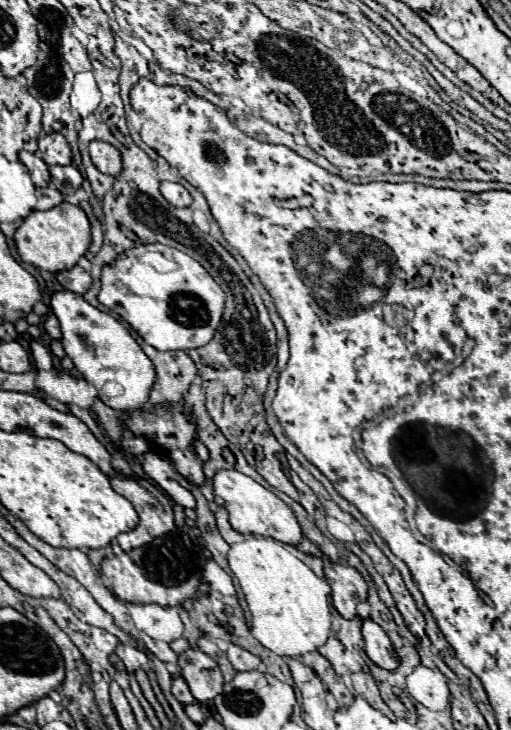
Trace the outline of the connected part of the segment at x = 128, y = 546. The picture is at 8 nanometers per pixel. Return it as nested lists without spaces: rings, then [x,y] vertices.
[[[112,476],[110,482],[112,482],[112,488],[114,488],[120,496],[124,496],[126,500],[132,502],[132,506],[136,508],[136,512],[138,512],[138,516],[140,516],[140,522],[138,522],[136,528],[132,528],[130,532],[120,534],[120,536],[116,538],[124,552],[130,552],[132,548],[144,546],[144,544],[152,542],[152,540],[158,538],[158,536],[164,536],[168,530],[174,528],[174,512],[172,512],[172,503],[170,499],[161,492],[161,490],[156,490],[152,484],[144,484],[144,482],[136,480],[136,478],[124,478],[124,476]]]

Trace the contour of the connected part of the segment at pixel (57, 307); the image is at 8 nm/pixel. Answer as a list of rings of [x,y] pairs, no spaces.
[[[70,290],[54,292],[50,298],[50,308],[54,316],[60,320],[64,352],[66,356],[70,356],[78,372],[86,380],[90,380],[98,390],[102,390],[106,382],[116,382],[122,386],[122,394],[118,396],[100,394],[100,400],[118,412],[144,406],[148,402],[148,394],[156,376],[154,364],[142,352],[142,348],[132,338],[128,328],[124,328],[112,314],[94,308],[80,294],[74,294]]]

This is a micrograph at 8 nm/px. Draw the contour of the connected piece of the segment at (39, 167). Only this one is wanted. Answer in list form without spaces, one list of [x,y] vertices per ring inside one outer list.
[[[20,150],[20,152],[18,152],[18,158],[20,158],[20,162],[28,168],[30,178],[32,178],[32,182],[34,182],[36,186],[42,186],[42,188],[48,186],[50,174],[48,174],[48,166],[44,164],[42,158],[38,158],[36,154],[26,152],[26,150]]]

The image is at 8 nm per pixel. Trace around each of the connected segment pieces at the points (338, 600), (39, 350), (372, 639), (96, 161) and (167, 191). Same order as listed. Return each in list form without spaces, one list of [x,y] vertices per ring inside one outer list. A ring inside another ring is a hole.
[[[324,564],[326,580],[332,588],[332,604],[340,616],[356,618],[356,604],[368,598],[368,584],[358,570],[342,564]]]
[[[20,334],[20,338],[28,342],[36,368],[38,368],[38,370],[52,370],[52,356],[50,356],[48,348],[44,348],[44,346],[42,346],[38,340],[34,340],[30,334]]]
[[[364,620],[362,624],[362,636],[364,636],[364,652],[368,654],[368,658],[384,668],[384,670],[396,670],[400,666],[400,658],[390,642],[390,638],[386,636],[386,632],[372,620]]]
[[[90,142],[90,158],[92,164],[102,172],[110,176],[118,176],[122,172],[122,156],[120,152],[108,144],[108,142]]]
[[[160,182],[160,192],[176,208],[184,208],[184,206],[190,206],[192,204],[192,196],[188,194],[188,190],[182,184]]]

